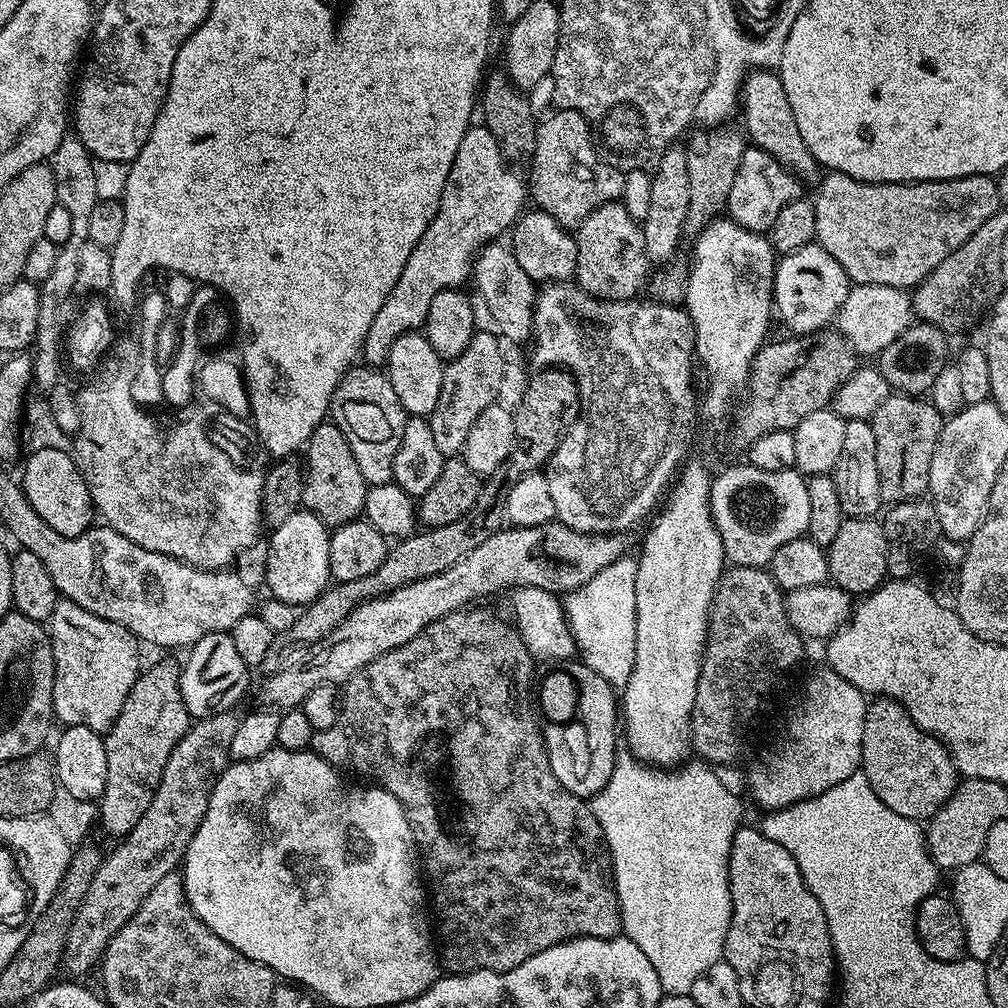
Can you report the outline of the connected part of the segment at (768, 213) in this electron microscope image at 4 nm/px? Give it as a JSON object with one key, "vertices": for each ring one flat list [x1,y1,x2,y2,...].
{"vertices":[[755,146,745,147,744,157,738,166,738,178,734,178,734,187,730,189,727,215,746,230,767,233,774,226,774,218,782,214,782,206,801,195,800,188,801,181,770,153]]}

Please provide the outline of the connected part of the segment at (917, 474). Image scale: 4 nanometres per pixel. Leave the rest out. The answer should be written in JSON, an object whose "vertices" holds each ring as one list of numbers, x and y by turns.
{"vertices":[[889,394,873,412,870,423,874,430,874,443,878,446,878,482,881,501,891,506,899,504,901,500,923,497,928,491,930,462,934,462,934,450,942,427,940,411,927,399,917,398,912,394]]}

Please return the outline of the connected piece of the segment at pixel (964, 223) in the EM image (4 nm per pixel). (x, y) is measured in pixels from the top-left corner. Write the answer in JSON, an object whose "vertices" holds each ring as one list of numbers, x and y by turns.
{"vertices":[[829,171,815,189,816,239,846,270,853,285,873,284,915,289,938,266,950,258,990,218,1001,211,998,186,991,176,967,176,953,180,918,180,911,184,866,184,841,172]]}

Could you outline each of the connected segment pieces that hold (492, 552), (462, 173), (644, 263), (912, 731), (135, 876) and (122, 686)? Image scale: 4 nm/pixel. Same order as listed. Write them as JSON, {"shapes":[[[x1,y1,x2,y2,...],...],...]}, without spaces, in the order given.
{"shapes":[[[559,522,525,528,505,526,486,538,482,546,474,546,470,554,446,571,425,580,415,580,395,588,387,596,358,605,339,626,326,634,326,638,295,652,283,670,271,673,260,692,259,703,273,710,301,707,310,690,327,684,343,686,362,666,374,662,374,658,382,658,382,654,406,646,410,638,418,638,430,622,461,611,474,601,481,601,478,599,482,596,502,588,541,588,557,594,572,592,590,582,598,570,606,570,606,566,621,559,627,553,624,551,628,548,628,538,624,534,579,532]],[[469,127,458,145,458,154,454,154,434,222,426,226,426,234,422,234,410,258,406,258,402,278,394,282,394,290,390,290,382,310,374,314,374,322,370,322,362,349,365,365,383,365,400,335,423,329,430,314,430,302,434,302,435,296,447,288,460,288,463,280,467,281,472,275,476,253,485,244,493,243,503,228,504,231,511,229,520,219,530,188,525,177,523,180,512,168,515,167,505,160,504,151,488,128]],[[609,202,598,206,580,223,579,228,575,229,574,235,578,250,574,280,582,290,586,290,591,296,597,296,599,300,631,300,639,293,636,291,643,284,645,287,650,276,650,265,646,254,644,230,641,221,630,218,630,214,624,209,623,203]],[[876,698,869,703,862,730,860,759,868,785,902,818,927,822,954,794,958,783,956,763,942,741,923,732,897,700]],[[235,711,223,712,207,716,205,720,196,720,189,727,188,733,174,746,170,758,166,762,166,770,162,774,162,782,150,802,146,806,146,814,138,818,134,830,119,841,120,844,111,853,105,855,103,862,98,866,98,874,90,882,90,890,86,890,86,898,81,902,80,909,76,911,74,922,70,926,70,934,66,934,66,946,62,961,63,971,68,971,72,978,84,978,88,971,95,969,104,959,104,952,108,943,134,918,134,914,142,906,146,894,166,878,166,874,177,871,181,867,186,850,210,806,210,794,218,782,218,778,228,768,232,755,230,754,230,741,238,731,240,716]],[[63,598,57,599,54,614,46,621,49,636,52,637,52,653,56,663,54,674,54,694,52,695,52,711,61,725,86,726,90,730,104,734,118,718,134,682,142,671,140,665,140,648,135,636,126,626,118,626,118,622,110,622,106,618,98,618,98,614,90,614,82,606]]]}

